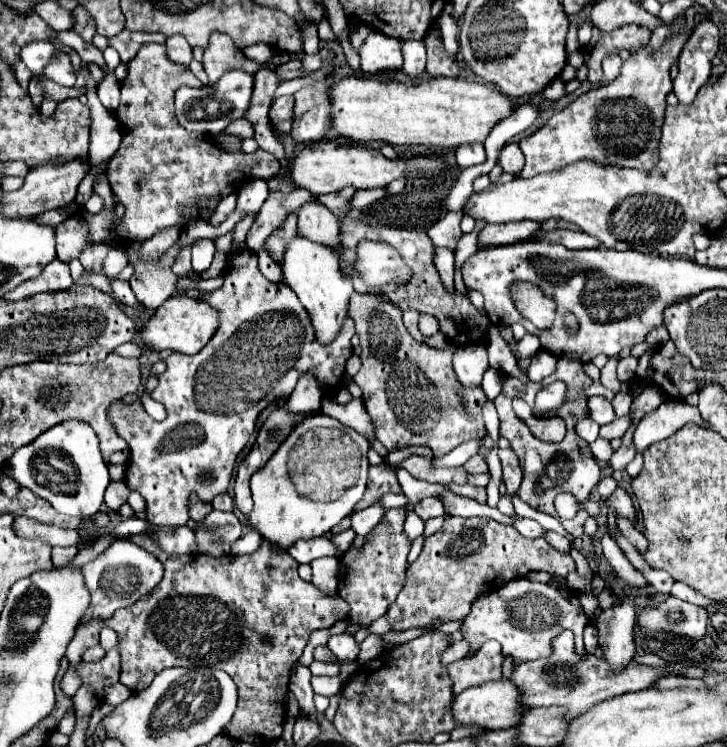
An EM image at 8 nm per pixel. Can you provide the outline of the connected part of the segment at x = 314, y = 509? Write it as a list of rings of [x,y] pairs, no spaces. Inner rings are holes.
[[[315,414],[299,420],[299,424],[291,430],[291,434],[285,438],[279,450],[269,458],[269,462],[251,476],[251,492],[255,506],[249,514],[249,524],[265,540],[277,544],[283,550],[287,550],[287,546],[291,546],[291,542],[299,538],[315,538],[327,534],[335,524],[339,524],[343,518],[353,514],[357,502],[363,496],[363,494],[349,494],[349,498],[339,498],[339,502],[307,502],[307,498],[299,498],[299,494],[291,490],[291,480],[287,478],[287,454],[291,452],[291,446],[295,446],[295,438],[311,430],[311,426],[327,426],[327,422],[331,422],[331,418],[325,414]]]

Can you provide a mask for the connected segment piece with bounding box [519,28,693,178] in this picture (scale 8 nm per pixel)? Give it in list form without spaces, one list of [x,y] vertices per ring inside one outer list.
[[[693,28],[665,40],[659,50],[653,50],[649,44],[641,46],[623,62],[621,74],[611,84],[581,94],[569,106],[553,114],[535,134],[523,138],[519,142],[525,154],[521,178],[561,170],[579,160],[651,172],[659,164],[659,140],[667,108],[665,98],[673,90],[669,68],[677,62],[689,34],[693,34]]]

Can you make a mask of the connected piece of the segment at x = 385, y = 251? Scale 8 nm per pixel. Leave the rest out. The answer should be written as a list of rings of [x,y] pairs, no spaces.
[[[369,240],[358,244],[357,268],[371,286],[405,284],[411,278],[411,270],[407,270],[395,248]]]

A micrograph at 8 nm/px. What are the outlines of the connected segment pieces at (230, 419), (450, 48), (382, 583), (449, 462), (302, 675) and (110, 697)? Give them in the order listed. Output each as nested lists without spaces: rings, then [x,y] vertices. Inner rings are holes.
[[[249,248],[229,252],[227,266],[223,270],[223,286],[205,294],[201,300],[205,300],[211,308],[217,310],[219,326],[201,352],[193,356],[173,352],[165,360],[167,368],[163,374],[159,374],[157,388],[149,392],[149,396],[165,406],[167,418],[163,422],[153,420],[145,412],[141,400],[135,400],[133,404],[127,406],[117,402],[109,410],[109,418],[115,424],[117,434],[125,438],[131,450],[125,472],[127,486],[131,490],[137,490],[145,498],[147,520],[169,528],[187,524],[191,492],[195,492],[201,502],[211,502],[217,494],[227,492],[235,458],[249,442],[261,410],[265,410],[269,404],[287,400],[295,390],[297,380],[305,374],[313,374],[315,380],[321,384],[323,396],[333,398],[337,390],[343,386],[345,364],[353,354],[351,350],[351,338],[355,334],[353,320],[347,316],[333,342],[321,344],[315,336],[311,316],[299,302],[297,294],[283,282],[273,284],[267,278],[263,278],[263,274],[257,268],[257,254]],[[205,472],[211,472],[213,476],[211,482],[199,482],[199,476]]]
[[[444,11],[440,14],[437,23],[441,29],[444,48],[449,56],[454,57],[459,50],[458,24],[453,20],[450,14]]]
[[[405,508],[387,510],[383,520],[367,536],[357,536],[339,560],[339,596],[349,604],[347,618],[359,628],[369,628],[375,620],[379,620],[403,588],[411,546],[403,530],[405,512]]]
[[[469,440],[469,442],[459,444],[459,446],[457,446],[455,450],[451,450],[447,456],[443,456],[443,458],[437,460],[439,466],[447,466],[447,468],[451,468],[451,466],[463,466],[471,456],[475,456],[475,454],[479,452],[481,442],[483,442],[483,440]]]
[[[295,662],[291,668],[291,680],[289,680],[289,690],[295,694],[299,700],[299,710],[301,714],[307,714],[311,718],[317,716],[315,704],[313,704],[313,688],[311,688],[311,672],[307,666]]]
[[[113,682],[113,684],[105,686],[105,692],[103,692],[103,700],[105,700],[107,704],[111,704],[111,706],[121,704],[121,702],[127,700],[129,696],[131,696],[131,690],[129,690],[125,684],[121,684],[121,682]]]

